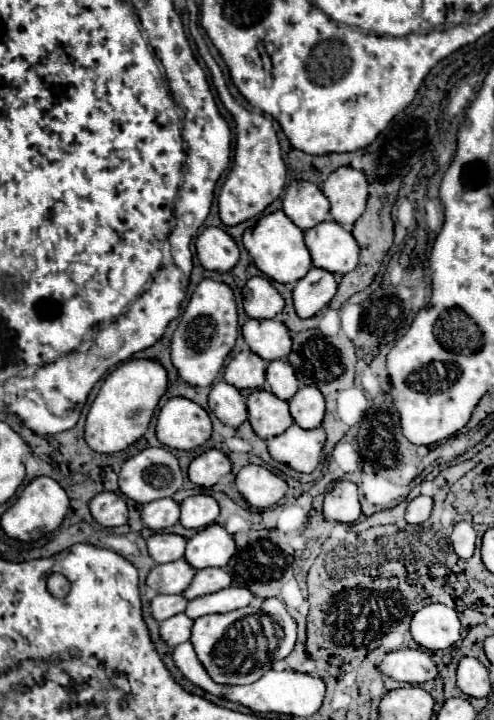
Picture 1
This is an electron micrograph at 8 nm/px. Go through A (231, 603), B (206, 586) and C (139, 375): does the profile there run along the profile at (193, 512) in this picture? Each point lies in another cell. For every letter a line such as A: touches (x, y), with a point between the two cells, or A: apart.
A: apart
B: apart
C: apart

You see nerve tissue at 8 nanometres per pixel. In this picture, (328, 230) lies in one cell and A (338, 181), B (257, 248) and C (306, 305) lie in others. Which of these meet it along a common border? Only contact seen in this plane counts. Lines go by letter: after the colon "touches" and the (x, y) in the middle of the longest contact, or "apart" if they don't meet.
A: touches (340, 224)
B: touches (307, 249)
C: touches (325, 270)

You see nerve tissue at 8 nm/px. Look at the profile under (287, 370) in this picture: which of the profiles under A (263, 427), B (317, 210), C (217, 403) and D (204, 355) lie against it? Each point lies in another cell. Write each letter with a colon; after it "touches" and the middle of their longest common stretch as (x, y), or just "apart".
A: touches (275, 395)
B: apart
C: apart
D: apart

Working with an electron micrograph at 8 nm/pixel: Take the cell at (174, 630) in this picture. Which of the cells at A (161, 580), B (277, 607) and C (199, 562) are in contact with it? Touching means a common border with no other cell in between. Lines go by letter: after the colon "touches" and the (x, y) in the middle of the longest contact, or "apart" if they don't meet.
A: apart
B: touches (190, 630)
C: apart

